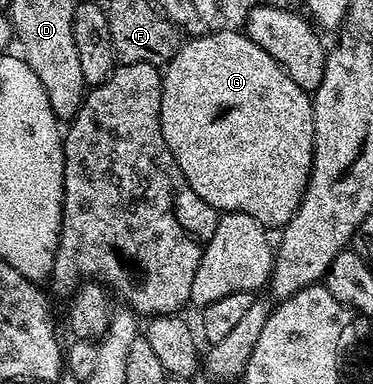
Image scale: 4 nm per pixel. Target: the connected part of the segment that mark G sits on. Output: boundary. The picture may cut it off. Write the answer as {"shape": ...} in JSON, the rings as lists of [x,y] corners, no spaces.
{"shape":[[[219,31],[209,35],[198,35],[181,42],[180,48],[174,53],[174,57],[166,64],[162,71],[162,109],[160,110],[160,124],[162,125],[162,137],[166,137],[166,145],[170,153],[174,153],[174,161],[178,161],[178,169],[186,177],[190,189],[206,201],[217,213],[227,213],[229,211],[241,211],[254,221],[258,221],[265,229],[283,228],[289,223],[292,215],[298,209],[302,201],[304,191],[308,188],[308,178],[312,172],[312,150],[314,149],[314,109],[312,108],[312,95],[303,91],[254,41],[250,41],[247,34],[240,31]]]}

